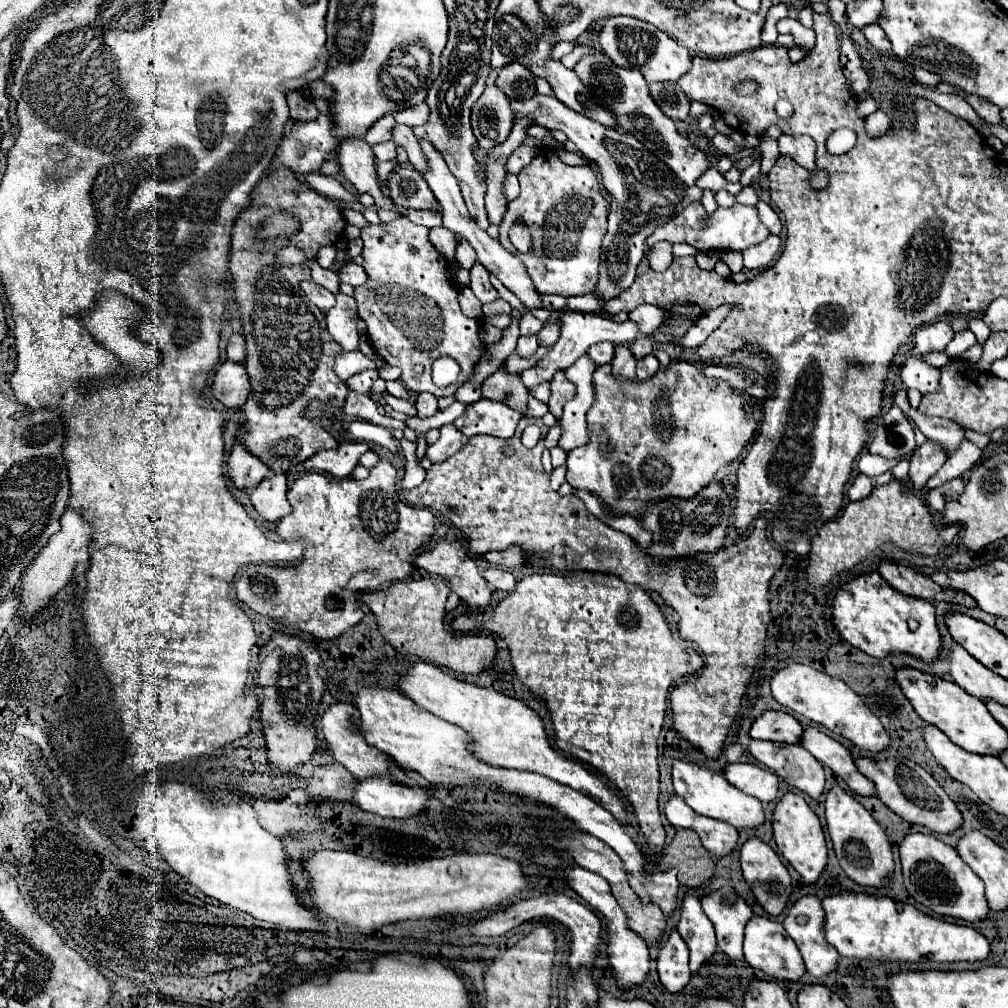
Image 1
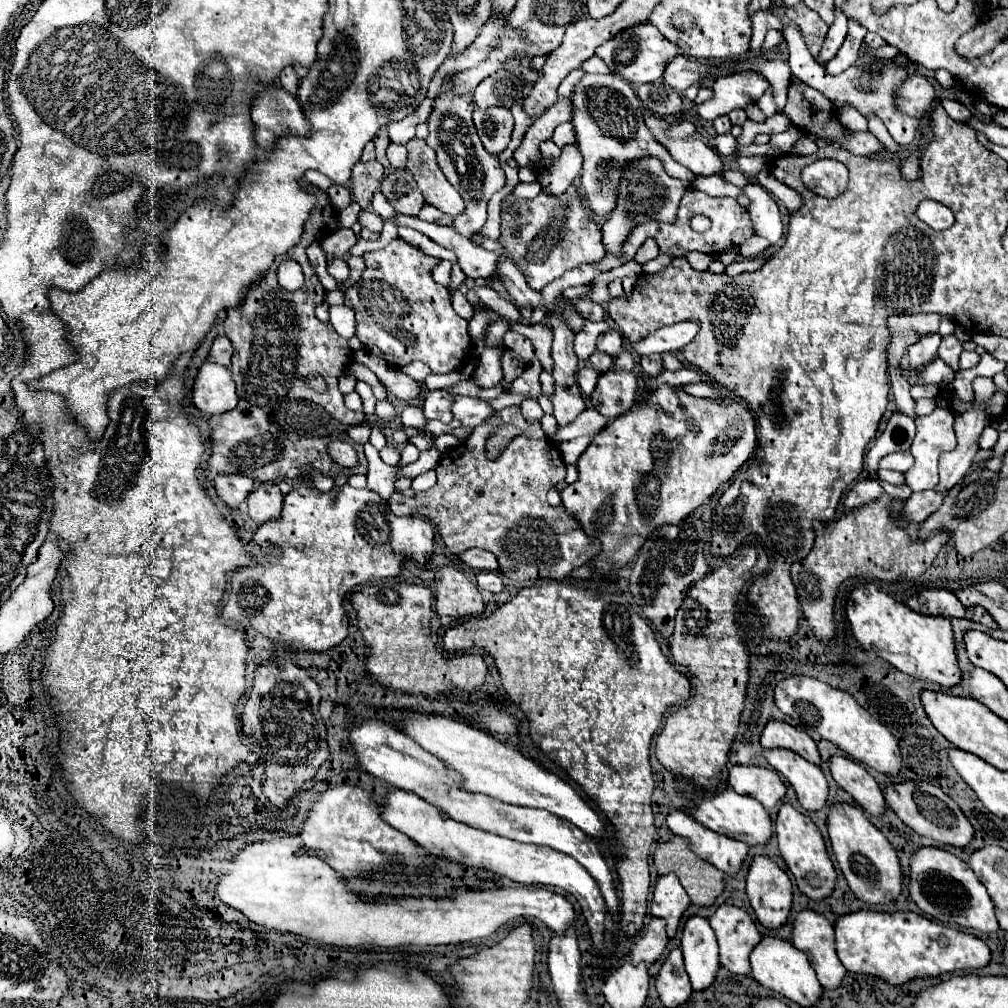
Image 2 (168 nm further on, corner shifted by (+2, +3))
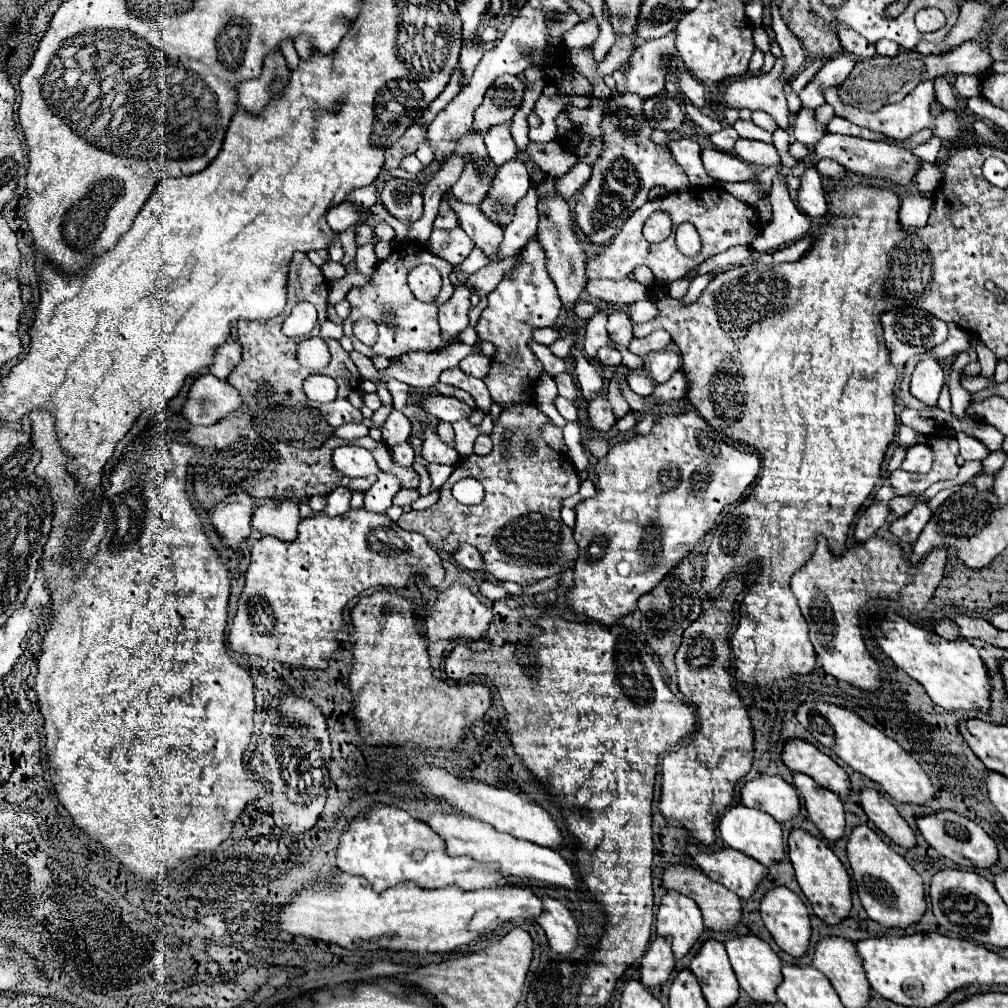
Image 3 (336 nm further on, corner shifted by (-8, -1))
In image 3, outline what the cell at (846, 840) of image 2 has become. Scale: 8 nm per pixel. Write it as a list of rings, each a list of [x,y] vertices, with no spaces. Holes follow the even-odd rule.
[[[856,826],[848,838],[846,856],[852,866],[858,896],[868,916],[884,926],[910,926],[920,920],[926,910],[924,884],[920,874],[906,862],[904,856],[896,854],[872,828]]]

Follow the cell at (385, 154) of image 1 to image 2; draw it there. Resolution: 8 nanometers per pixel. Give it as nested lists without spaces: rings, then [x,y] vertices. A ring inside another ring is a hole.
[[[390,144],[386,150],[386,156],[388,156],[392,168],[404,168],[406,166],[406,146]]]

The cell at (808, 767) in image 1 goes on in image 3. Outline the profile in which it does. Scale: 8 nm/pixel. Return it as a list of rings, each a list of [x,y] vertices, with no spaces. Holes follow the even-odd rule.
[[[792,772],[794,784],[800,790],[810,820],[822,830],[828,840],[838,840],[844,834],[844,806],[836,792],[816,784],[814,778]]]

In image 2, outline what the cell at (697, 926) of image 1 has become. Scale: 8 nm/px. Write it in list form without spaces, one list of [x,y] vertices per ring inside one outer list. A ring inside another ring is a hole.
[[[692,916],[682,932],[680,944],[684,966],[696,992],[706,990],[718,974],[718,942],[706,918]]]

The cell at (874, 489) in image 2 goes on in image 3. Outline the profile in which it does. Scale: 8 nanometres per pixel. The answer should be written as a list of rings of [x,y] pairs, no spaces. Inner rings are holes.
[[[874,500],[864,512],[860,512],[858,520],[856,520],[856,532],[854,538],[858,542],[868,540],[872,534],[876,534],[876,530],[888,520],[890,516],[890,506],[888,502],[878,502]]]

